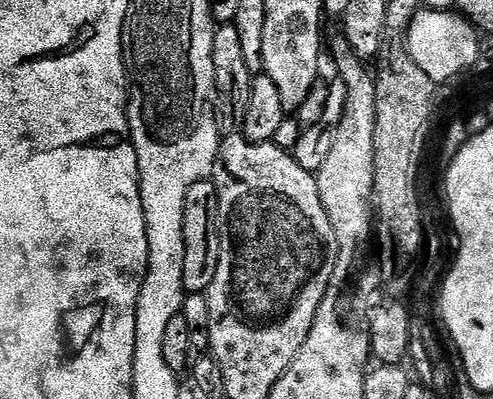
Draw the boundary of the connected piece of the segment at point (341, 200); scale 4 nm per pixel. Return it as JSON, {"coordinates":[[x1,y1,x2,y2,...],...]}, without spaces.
{"coordinates":[[337,35,333,41,333,65,337,68,336,76,345,84,345,106,341,118,333,130,331,151,327,151,327,159,317,172,319,199,323,199,323,207,327,211,327,219,331,219,331,227,337,240,337,266,333,272,334,282,340,283,349,277,349,272,365,257,365,248,369,245,369,236,375,233,375,202,373,199,373,176,375,175,375,95,377,83,374,74,362,58,351,51,351,43,347,43,344,35]]}

